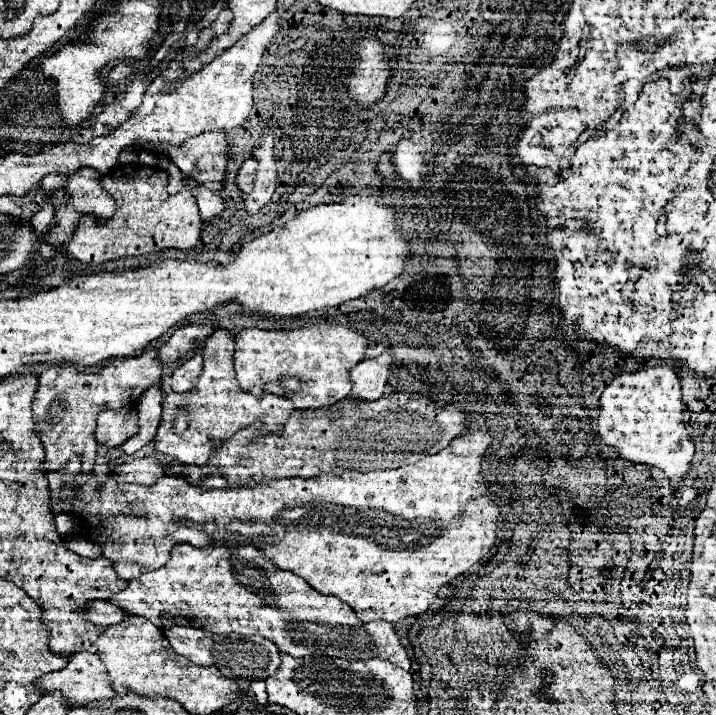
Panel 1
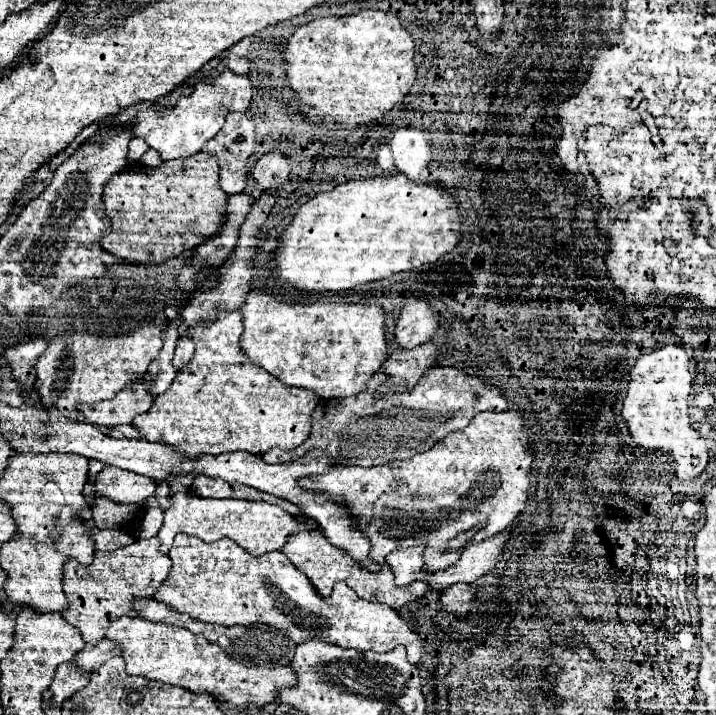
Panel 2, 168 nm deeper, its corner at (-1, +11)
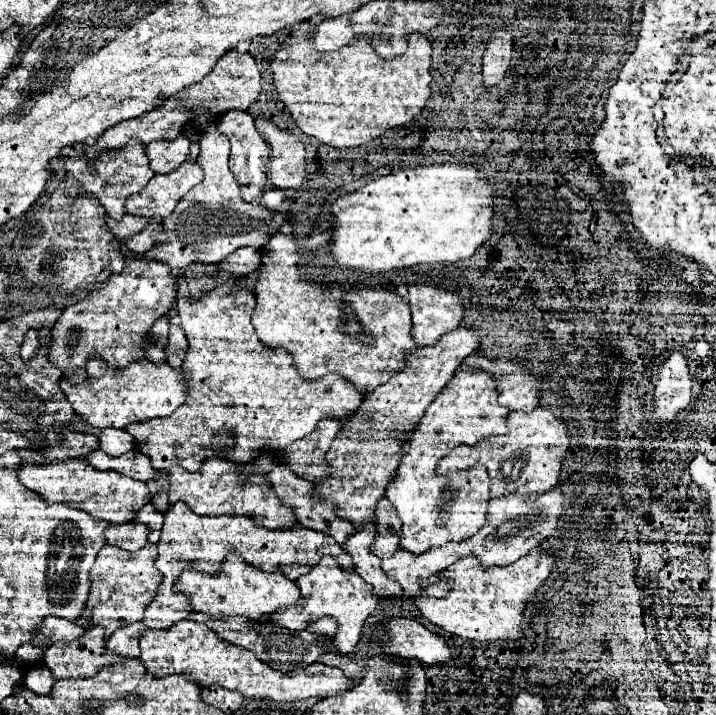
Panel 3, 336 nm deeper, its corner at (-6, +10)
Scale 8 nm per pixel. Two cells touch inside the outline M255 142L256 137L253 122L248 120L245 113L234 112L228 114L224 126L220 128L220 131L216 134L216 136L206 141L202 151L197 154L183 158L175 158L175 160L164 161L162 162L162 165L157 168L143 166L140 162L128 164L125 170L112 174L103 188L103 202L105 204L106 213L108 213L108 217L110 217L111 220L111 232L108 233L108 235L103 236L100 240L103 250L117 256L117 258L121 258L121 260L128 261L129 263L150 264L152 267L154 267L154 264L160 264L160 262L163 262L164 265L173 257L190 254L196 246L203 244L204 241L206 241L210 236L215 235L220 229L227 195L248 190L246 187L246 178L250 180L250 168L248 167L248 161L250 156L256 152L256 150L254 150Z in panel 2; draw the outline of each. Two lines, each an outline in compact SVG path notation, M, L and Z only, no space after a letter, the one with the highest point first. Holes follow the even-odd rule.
M230 113L220 128L220 131L206 141L202 151L215 156L219 167L218 183L226 195L236 194L248 190L246 178L250 180L250 168L248 161L250 156L256 152L255 148L255 127L251 120L248 120L245 113Z
M200 151L193 156L175 158L151 168L140 162L110 176L103 188L103 202L111 220L111 232L100 240L104 251L129 263L163 265L173 257L190 254L196 246L215 235L222 224L226 197L218 183L219 167L215 156Z

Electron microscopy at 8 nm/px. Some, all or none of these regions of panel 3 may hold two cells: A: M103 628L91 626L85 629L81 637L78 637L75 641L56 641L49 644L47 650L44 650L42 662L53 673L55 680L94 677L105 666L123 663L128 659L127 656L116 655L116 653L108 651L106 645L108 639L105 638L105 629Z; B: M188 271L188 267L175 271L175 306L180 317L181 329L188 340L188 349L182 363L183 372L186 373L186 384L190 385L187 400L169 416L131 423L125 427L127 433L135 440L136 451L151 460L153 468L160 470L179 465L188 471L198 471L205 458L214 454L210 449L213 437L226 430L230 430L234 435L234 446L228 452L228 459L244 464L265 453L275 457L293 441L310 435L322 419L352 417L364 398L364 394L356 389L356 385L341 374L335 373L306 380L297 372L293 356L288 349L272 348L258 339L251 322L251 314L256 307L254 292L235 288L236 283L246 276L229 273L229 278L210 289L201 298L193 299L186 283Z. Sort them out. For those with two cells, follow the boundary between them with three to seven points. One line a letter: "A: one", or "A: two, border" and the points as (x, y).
A: one
B: one

